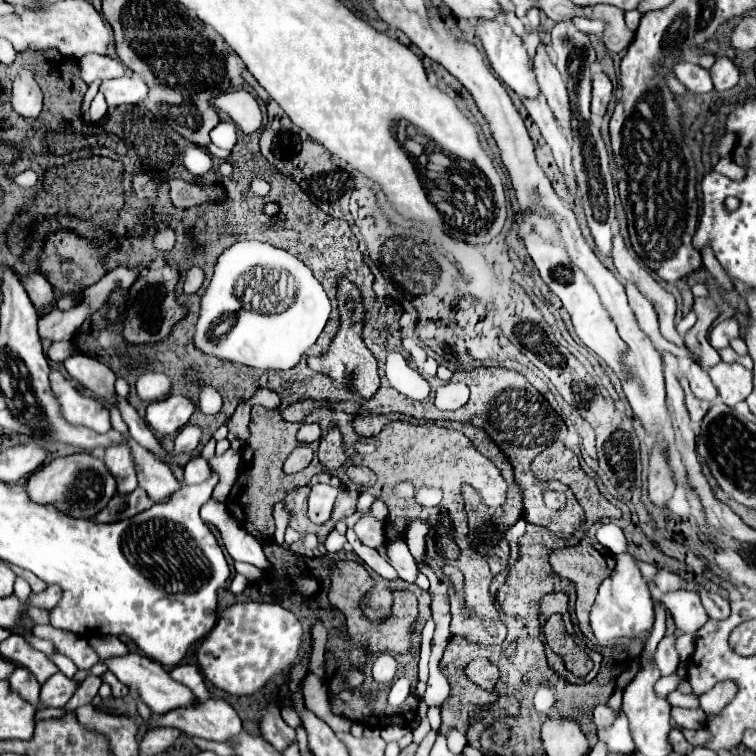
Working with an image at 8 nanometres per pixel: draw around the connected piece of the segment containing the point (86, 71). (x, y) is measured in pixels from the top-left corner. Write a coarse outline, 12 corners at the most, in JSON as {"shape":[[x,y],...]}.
{"shape":[[100,54],[80,58],[86,84],[102,78],[120,78],[126,68],[120,60]]}

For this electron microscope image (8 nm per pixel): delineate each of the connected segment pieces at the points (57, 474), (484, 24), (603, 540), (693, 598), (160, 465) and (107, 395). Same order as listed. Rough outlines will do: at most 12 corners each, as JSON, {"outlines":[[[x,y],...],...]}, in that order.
{"outlines":[[[88,452],[36,470],[28,496],[72,518],[96,516],[116,494]],[[480,20],[476,34],[492,70],[520,98],[540,86],[522,38],[504,20]],[[602,524],[596,540],[612,554],[626,550],[626,538],[614,524]],[[666,592],[658,602],[676,628],[696,634],[708,620],[698,594]],[[132,438],[138,484],[162,502],[180,490],[164,462]],[[90,356],[64,366],[84,388],[112,406],[116,374]]]}

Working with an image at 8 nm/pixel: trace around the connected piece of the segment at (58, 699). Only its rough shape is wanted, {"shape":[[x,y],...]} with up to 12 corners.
{"shape":[[52,676],[42,684],[40,702],[62,708],[78,682]]}

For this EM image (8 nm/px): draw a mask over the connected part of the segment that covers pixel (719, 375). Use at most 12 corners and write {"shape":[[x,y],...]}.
{"shape":[[720,362],[708,374],[722,402],[736,406],[752,392],[752,372]]}

